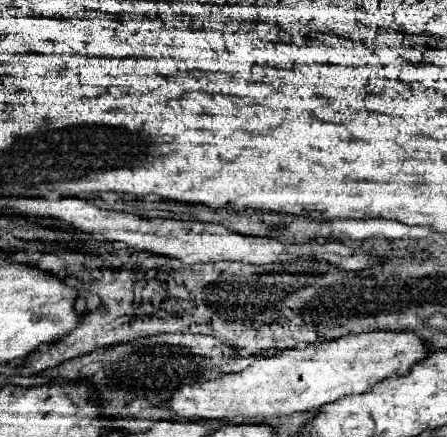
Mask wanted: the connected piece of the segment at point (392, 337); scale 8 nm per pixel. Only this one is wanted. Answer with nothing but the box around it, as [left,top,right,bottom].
[161,331,427,421]

